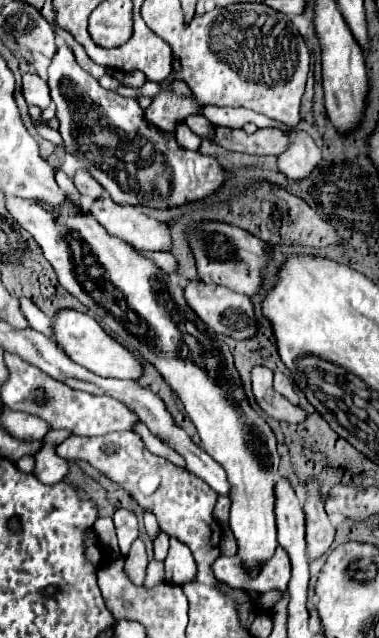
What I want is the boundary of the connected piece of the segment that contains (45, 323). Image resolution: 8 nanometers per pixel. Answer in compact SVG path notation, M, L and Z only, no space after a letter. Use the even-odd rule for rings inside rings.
M21 300L21 310L23 310L25 318L29 320L31 328L35 328L41 334L51 336L51 340L53 340L53 324L51 324L51 318L47 314L43 314L37 306L29 304L29 300Z

